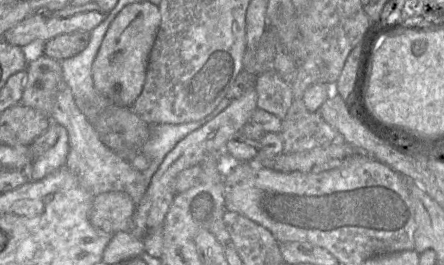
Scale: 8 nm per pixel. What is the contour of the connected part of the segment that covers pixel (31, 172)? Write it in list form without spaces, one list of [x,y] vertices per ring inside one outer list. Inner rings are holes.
[[[59,126],[59,134],[56,143],[43,155],[34,159],[27,169],[28,178],[39,181],[65,166],[69,153],[69,136],[66,128]]]

